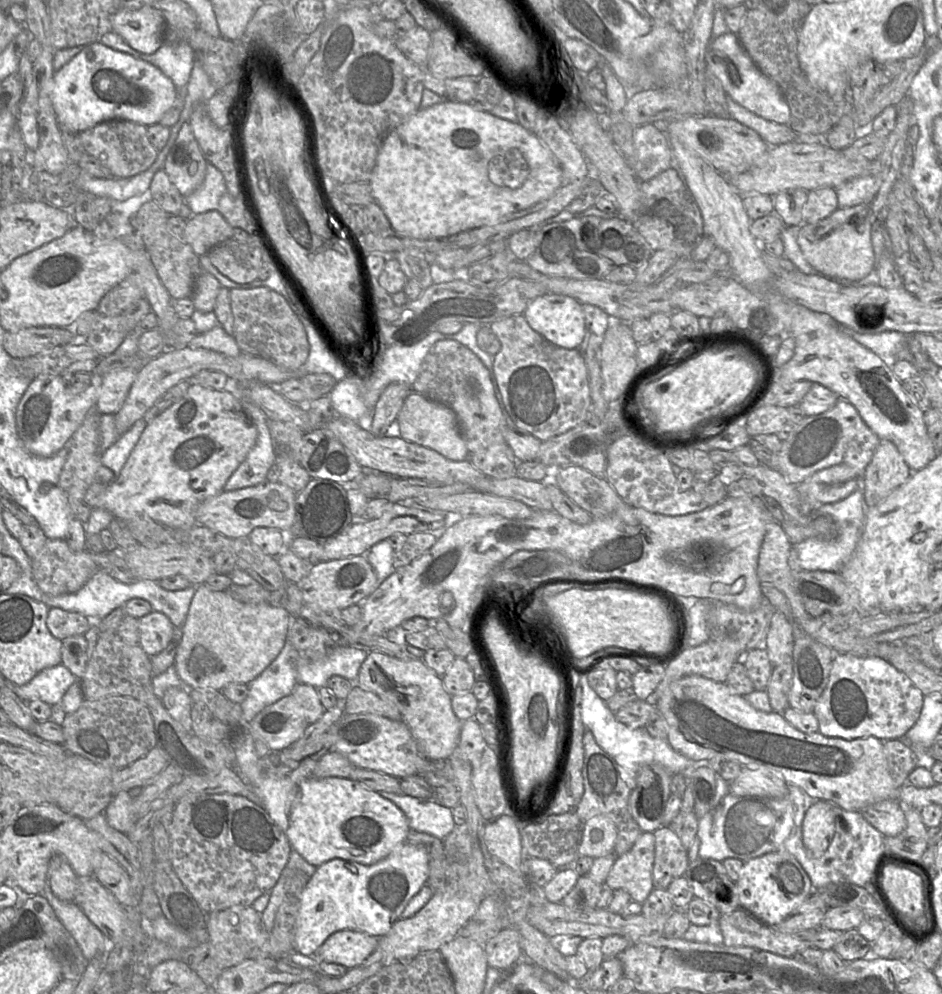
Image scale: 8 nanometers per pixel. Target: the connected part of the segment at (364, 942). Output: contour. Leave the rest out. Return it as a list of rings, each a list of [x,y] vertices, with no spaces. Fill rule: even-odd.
[[[341,930],[333,933],[319,947],[315,957],[338,964],[347,970],[360,967],[374,952],[378,940],[355,930]]]

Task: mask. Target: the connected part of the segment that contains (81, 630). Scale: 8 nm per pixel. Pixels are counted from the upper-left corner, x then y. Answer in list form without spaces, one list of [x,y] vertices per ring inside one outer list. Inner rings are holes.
[[[50,608],[46,624],[51,634],[60,640],[84,635],[91,627],[90,619],[86,616],[60,608]]]

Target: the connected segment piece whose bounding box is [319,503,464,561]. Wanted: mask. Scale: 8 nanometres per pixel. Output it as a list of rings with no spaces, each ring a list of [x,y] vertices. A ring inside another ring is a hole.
[[[394,503],[392,508],[386,511],[381,517],[367,522],[357,521],[335,539],[321,544],[323,545],[322,559],[319,561],[359,555],[366,557],[367,552],[373,545],[395,534],[409,535],[413,533],[430,533],[438,539],[449,527],[462,518],[464,517],[457,516],[453,513],[434,511],[419,506],[403,506],[402,504]]]

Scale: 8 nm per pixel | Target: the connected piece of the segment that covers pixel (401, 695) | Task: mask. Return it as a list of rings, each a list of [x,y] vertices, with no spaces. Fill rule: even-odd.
[[[369,652],[358,673],[359,687],[373,692],[395,707],[410,729],[419,751],[429,760],[447,760],[458,745],[462,721],[453,712],[451,695],[445,690],[441,676],[422,659],[403,660],[380,652]]]

